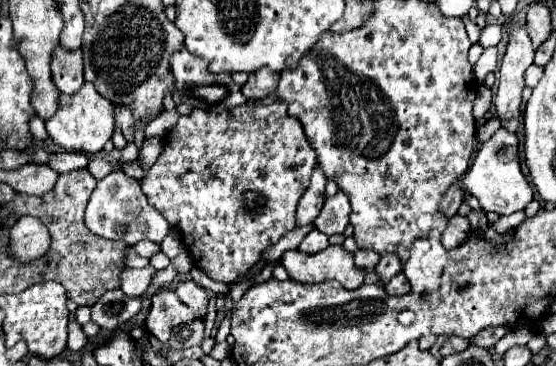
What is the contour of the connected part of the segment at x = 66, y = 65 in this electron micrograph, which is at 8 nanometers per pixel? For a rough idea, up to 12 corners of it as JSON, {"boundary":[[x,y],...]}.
{"boundary":[[55,47],[53,83],[75,95],[83,85],[81,51]]}

